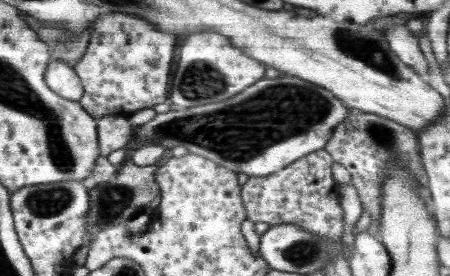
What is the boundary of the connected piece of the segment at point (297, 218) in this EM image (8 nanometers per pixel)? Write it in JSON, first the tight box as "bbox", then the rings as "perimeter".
{"bbox":[244,149,343,239],"perimeter":[[[324,149],[309,153],[267,177],[249,175],[244,185],[244,205],[249,220],[269,225],[297,223],[325,239],[343,238],[343,208],[339,206],[339,188],[331,176],[332,156]]]}

